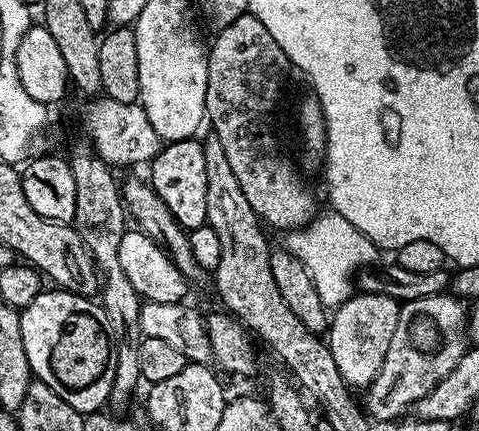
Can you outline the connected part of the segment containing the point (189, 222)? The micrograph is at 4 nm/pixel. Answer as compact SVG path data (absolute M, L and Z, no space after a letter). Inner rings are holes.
M197 137L167 142L148 163L150 187L168 204L168 212L176 216L182 229L189 232L206 225L208 212L208 168L204 168L204 148Z

